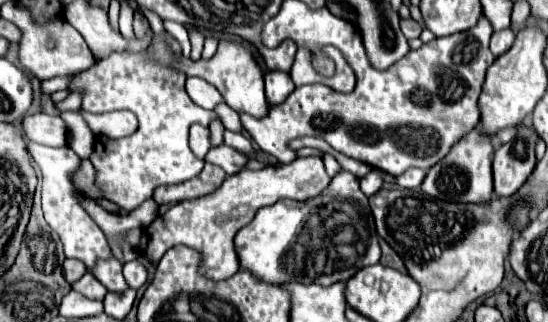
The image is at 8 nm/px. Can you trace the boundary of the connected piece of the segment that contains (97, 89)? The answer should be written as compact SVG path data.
M148 48L140 52L114 52L96 60L94 66L72 80L72 92L78 90L82 94L82 110L94 114L130 110L138 118L138 130L130 136L120 140L96 136L90 156L96 168L96 188L102 192L102 198L118 204L126 212L152 198L156 186L180 184L200 174L204 160L198 160L188 148L188 128L190 124L210 126L218 118L216 112L204 110L190 100L184 90L184 72L152 62L148 54Z

